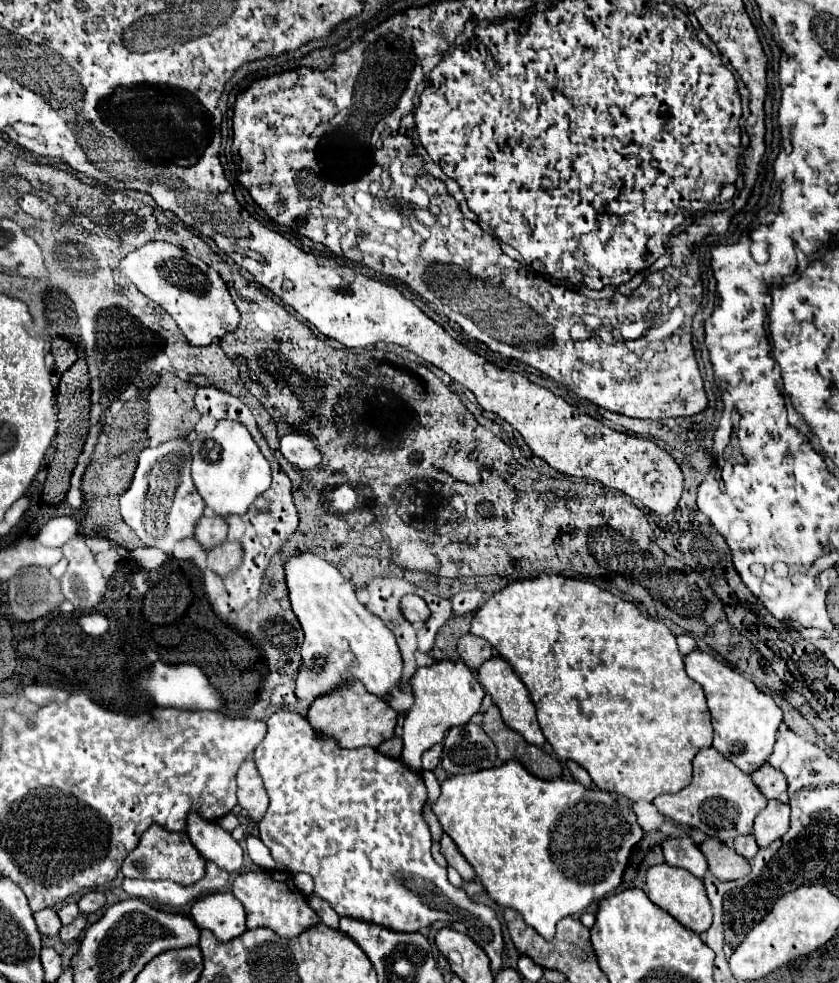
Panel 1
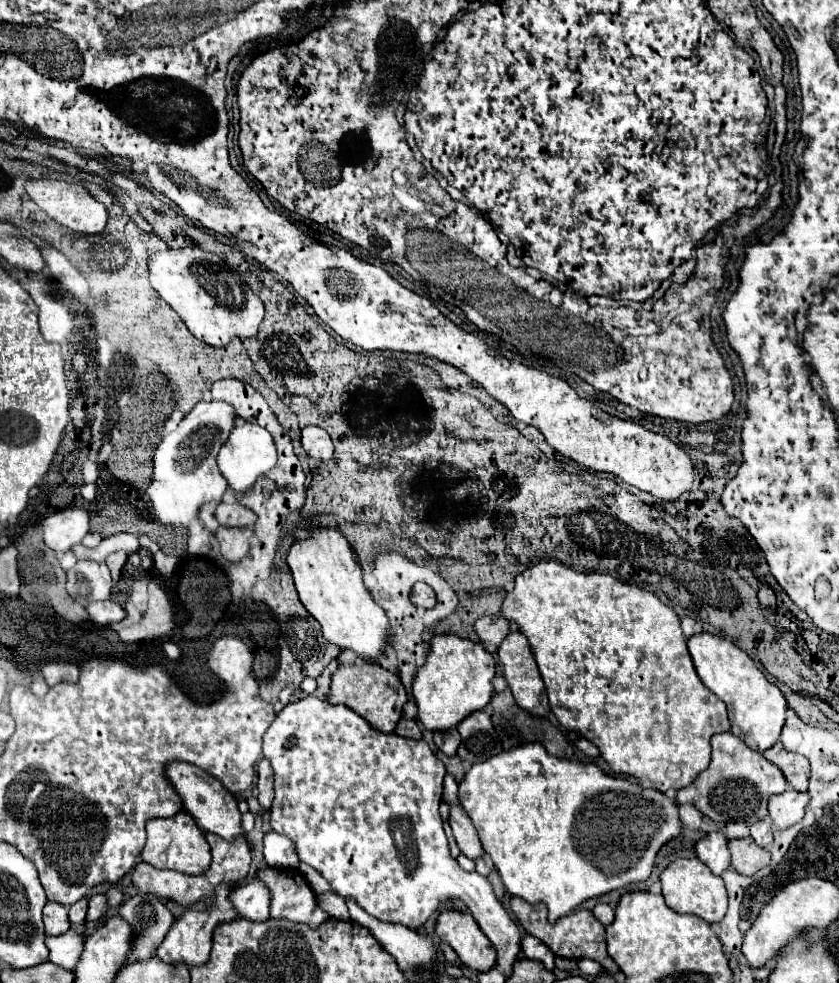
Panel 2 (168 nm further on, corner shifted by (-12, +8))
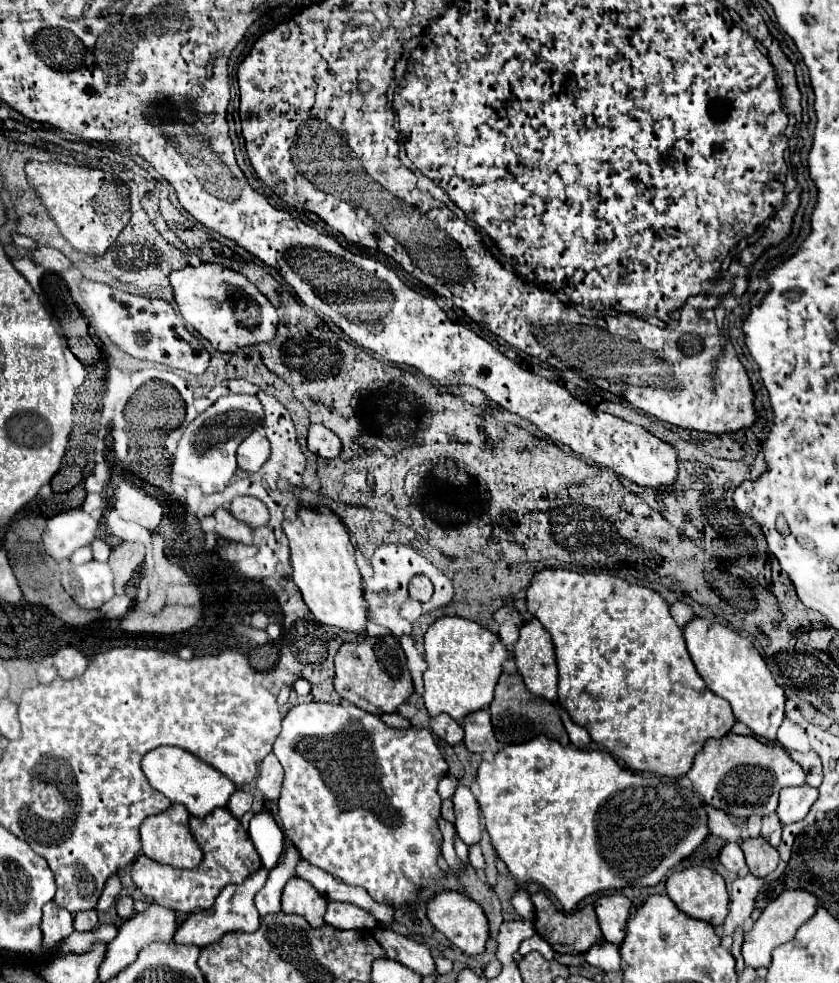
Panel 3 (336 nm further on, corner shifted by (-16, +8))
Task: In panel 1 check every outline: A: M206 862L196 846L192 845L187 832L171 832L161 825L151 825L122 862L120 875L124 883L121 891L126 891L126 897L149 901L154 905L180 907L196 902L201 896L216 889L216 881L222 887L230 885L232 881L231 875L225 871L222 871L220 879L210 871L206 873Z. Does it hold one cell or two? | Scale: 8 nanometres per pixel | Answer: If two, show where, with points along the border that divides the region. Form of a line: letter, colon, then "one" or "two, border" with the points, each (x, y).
A: two, border (206, 873), (199, 880), (189, 885), (179, 884), (168, 879), (124, 878)

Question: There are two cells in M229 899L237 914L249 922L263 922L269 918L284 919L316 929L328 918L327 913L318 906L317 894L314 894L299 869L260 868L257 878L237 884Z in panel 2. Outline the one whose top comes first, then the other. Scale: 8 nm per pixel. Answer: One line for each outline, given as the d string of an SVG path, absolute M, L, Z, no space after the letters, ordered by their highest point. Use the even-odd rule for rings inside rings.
M260 868L257 878L271 893L270 918L284 919L316 929L328 918L318 906L317 894L299 869Z
M259 878L237 884L229 899L237 914L249 922L263 922L270 918L271 893Z

